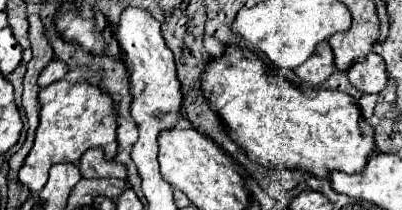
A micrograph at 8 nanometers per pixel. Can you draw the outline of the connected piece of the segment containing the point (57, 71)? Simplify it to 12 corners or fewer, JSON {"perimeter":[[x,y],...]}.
{"perimeter":[[53,62],[41,72],[39,86],[61,80],[67,74],[65,62]]}

